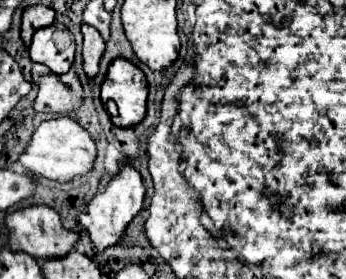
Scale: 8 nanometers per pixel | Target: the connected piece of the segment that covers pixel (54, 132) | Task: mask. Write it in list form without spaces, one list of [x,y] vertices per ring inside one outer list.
[[[60,116],[60,118],[42,122],[34,130],[34,134],[32,134],[26,150],[20,154],[18,162],[34,174],[40,174],[44,178],[58,180],[58,182],[68,182],[76,176],[84,176],[86,172],[90,172],[94,158],[96,158],[96,144],[88,136],[88,132],[70,116]]]

